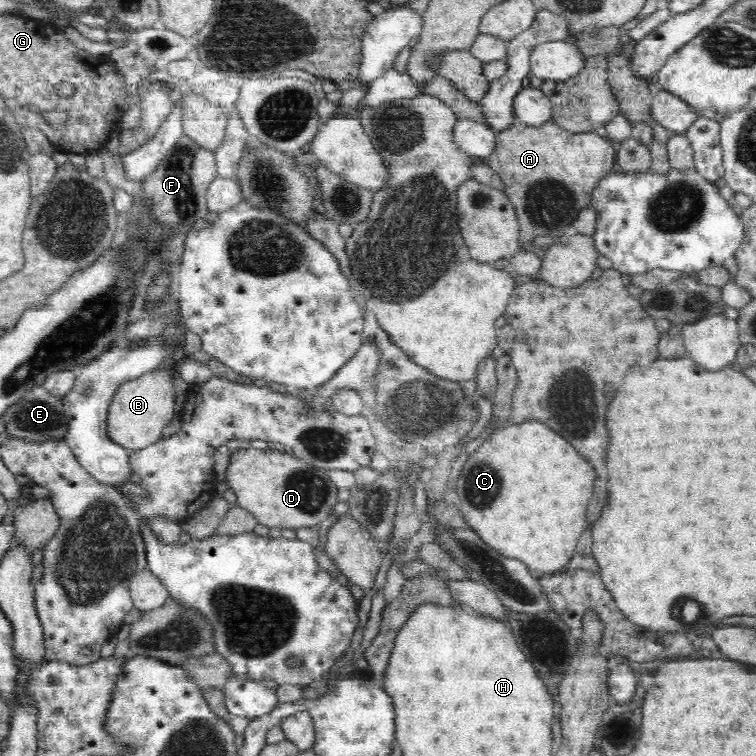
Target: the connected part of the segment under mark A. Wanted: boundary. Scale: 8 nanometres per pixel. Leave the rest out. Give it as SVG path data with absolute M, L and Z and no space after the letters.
M552 120L538 126L515 121L510 128L497 133L494 152L487 156L487 160L487 165L500 175L505 186L504 193L508 194L516 208L520 240L530 242L544 237L558 238L565 227L572 226L580 211L592 202L592 192L595 192L600 180L616 169L616 146L595 131L571 133Z

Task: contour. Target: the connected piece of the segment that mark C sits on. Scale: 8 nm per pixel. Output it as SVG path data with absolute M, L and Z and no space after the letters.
M528 419L492 432L467 458L454 490L458 510L469 528L474 529L482 541L498 549L502 555L521 560L532 571L538 571L539 576L562 570L579 548L578 538L586 530L586 510L594 492L594 480L594 466L586 457L580 456L568 439L542 421Z

